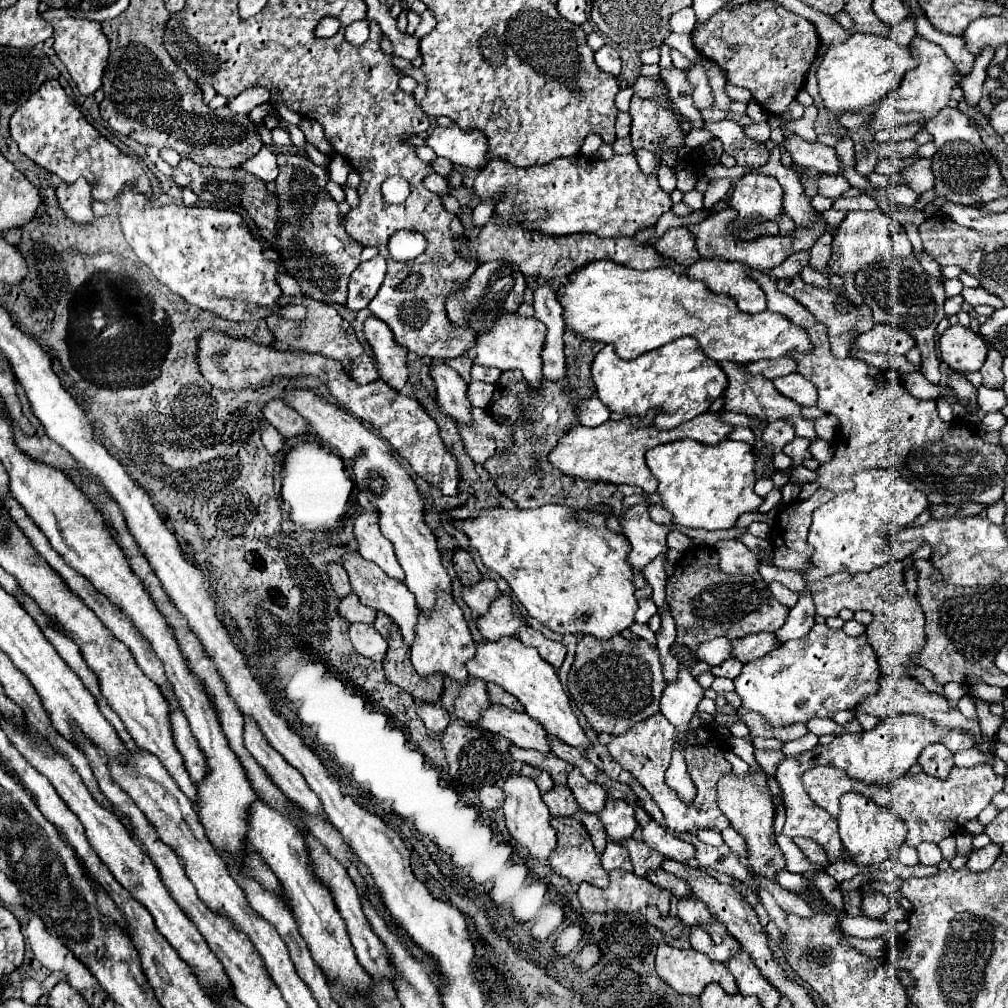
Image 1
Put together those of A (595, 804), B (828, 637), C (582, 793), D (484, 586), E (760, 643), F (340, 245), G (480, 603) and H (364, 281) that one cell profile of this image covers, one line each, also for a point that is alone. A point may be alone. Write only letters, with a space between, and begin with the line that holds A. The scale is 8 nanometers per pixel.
A C
B
D G
E
F
H

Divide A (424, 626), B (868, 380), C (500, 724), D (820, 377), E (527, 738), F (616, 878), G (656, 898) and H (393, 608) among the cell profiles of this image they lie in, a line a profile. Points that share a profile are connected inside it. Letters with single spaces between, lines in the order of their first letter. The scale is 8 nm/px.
A
B D
C E
F G
H

